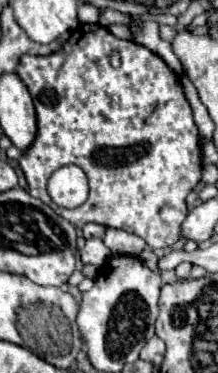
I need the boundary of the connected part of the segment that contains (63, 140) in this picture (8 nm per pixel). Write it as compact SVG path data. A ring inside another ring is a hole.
M102 25L78 27L66 41L66 47L60 47L46 57L22 55L16 75L28 87L38 115L36 141L20 159L30 195L46 203L48 177L60 165L80 165L90 185L88 201L76 209L56 207L60 217L68 219L76 229L82 229L90 221L104 227L124 229L142 237L152 249L174 245L180 239L180 227L186 219L184 199L202 175L198 129L178 75L150 49L136 45L134 41L116 39ZM112 51L120 53L122 65L118 69L108 63Z

